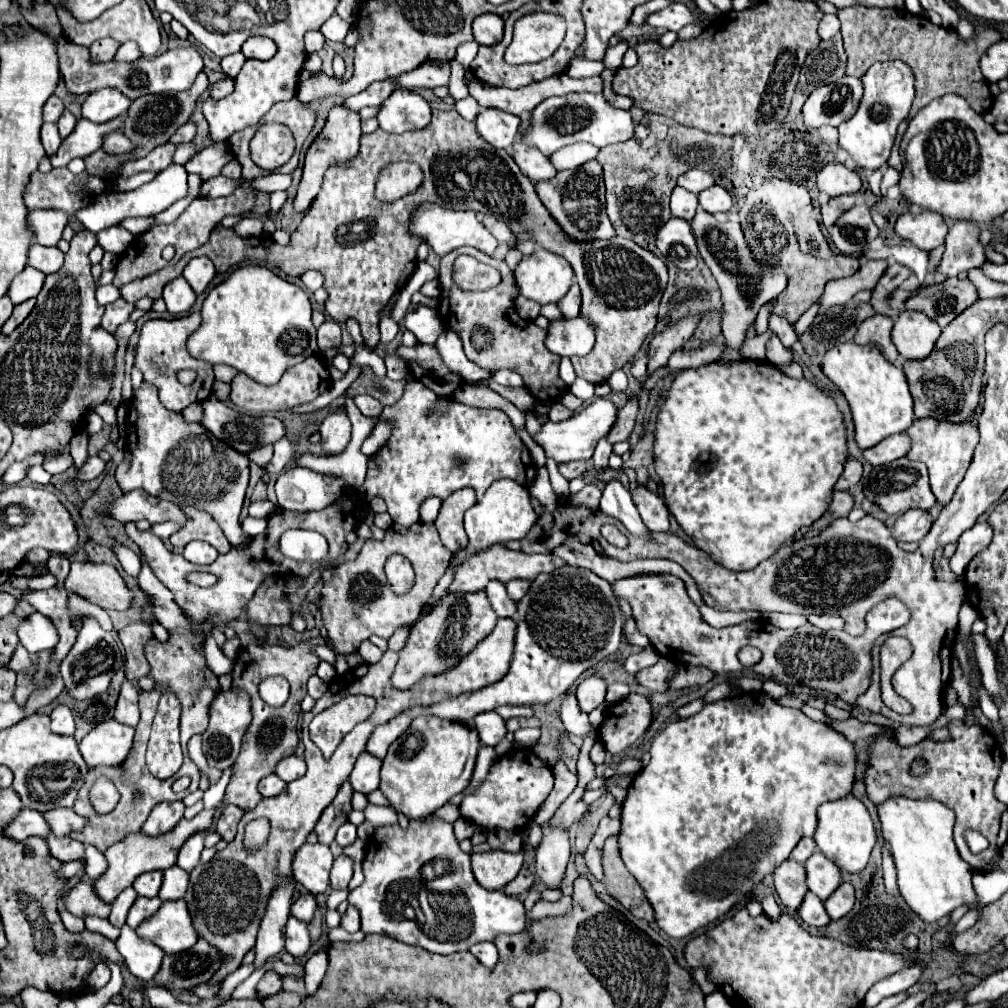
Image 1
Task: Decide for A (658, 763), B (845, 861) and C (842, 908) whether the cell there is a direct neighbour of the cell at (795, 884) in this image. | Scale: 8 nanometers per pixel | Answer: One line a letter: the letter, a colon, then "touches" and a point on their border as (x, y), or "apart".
A: touches (779, 864)
B: apart
C: apart

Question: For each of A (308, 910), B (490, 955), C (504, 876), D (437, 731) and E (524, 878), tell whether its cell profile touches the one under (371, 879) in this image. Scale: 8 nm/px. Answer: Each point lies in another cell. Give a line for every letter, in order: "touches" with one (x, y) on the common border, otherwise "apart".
A: apart
B: touches (479, 943)
C: touches (477, 880)
D: touches (420, 819)
E: touches (509, 895)

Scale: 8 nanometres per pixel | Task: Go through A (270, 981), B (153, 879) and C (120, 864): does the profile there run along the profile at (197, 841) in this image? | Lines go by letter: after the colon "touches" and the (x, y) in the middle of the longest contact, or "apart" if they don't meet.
A: apart
B: apart
C: touches (185, 841)

